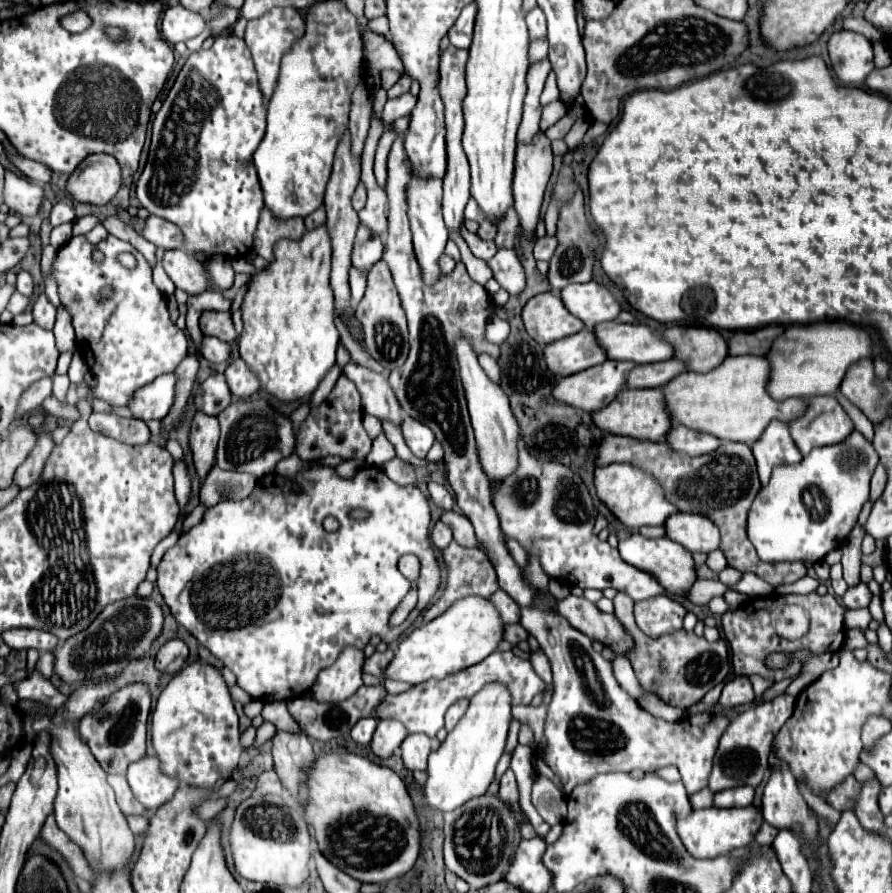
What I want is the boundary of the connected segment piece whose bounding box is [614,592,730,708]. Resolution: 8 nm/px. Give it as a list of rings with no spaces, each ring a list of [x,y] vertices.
[[[618,592],[614,598],[614,606],[616,606],[618,620],[624,624],[624,628],[632,634],[636,642],[632,654],[628,656],[636,672],[636,678],[640,680],[644,690],[658,694],[664,702],[678,708],[690,708],[692,704],[700,702],[704,694],[712,686],[722,682],[730,672],[728,644],[724,642],[724,638],[716,642],[708,642],[706,638],[698,638],[694,632],[686,632],[686,630],[678,630],[660,638],[650,638],[642,630],[638,630],[634,622],[632,598],[628,598],[624,592]]]

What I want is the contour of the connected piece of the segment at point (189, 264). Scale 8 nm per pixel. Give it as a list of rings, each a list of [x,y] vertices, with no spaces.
[[[184,250],[164,252],[162,266],[176,284],[176,288],[184,290],[188,296],[196,296],[208,290],[208,276],[204,274],[202,264],[188,252]]]

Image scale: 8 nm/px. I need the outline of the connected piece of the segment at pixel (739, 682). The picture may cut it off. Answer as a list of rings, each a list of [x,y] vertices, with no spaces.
[[[736,676],[730,682],[726,682],[726,686],[722,690],[722,696],[720,696],[720,704],[726,706],[726,708],[732,708],[732,706],[748,704],[754,698],[756,698],[756,694],[752,690],[750,678],[748,676]]]

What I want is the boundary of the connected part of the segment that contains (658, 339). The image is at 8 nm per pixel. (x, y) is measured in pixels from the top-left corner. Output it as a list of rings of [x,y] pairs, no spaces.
[[[612,320],[594,326],[592,332],[596,334],[596,342],[604,346],[610,360],[652,364],[674,356],[674,348],[658,332],[642,324],[620,324]]]

